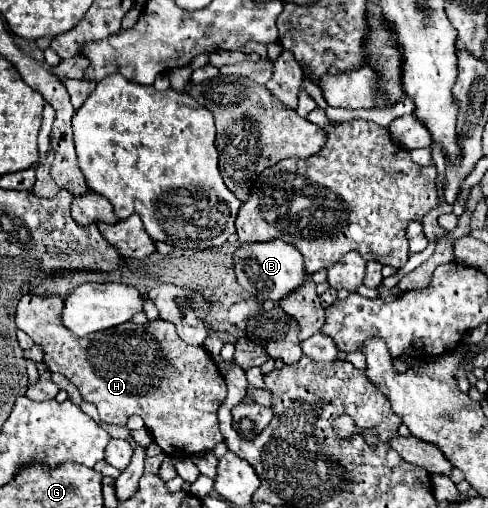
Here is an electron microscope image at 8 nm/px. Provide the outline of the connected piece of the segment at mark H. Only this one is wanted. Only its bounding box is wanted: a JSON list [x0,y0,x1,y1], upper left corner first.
[16,294,228,458]

